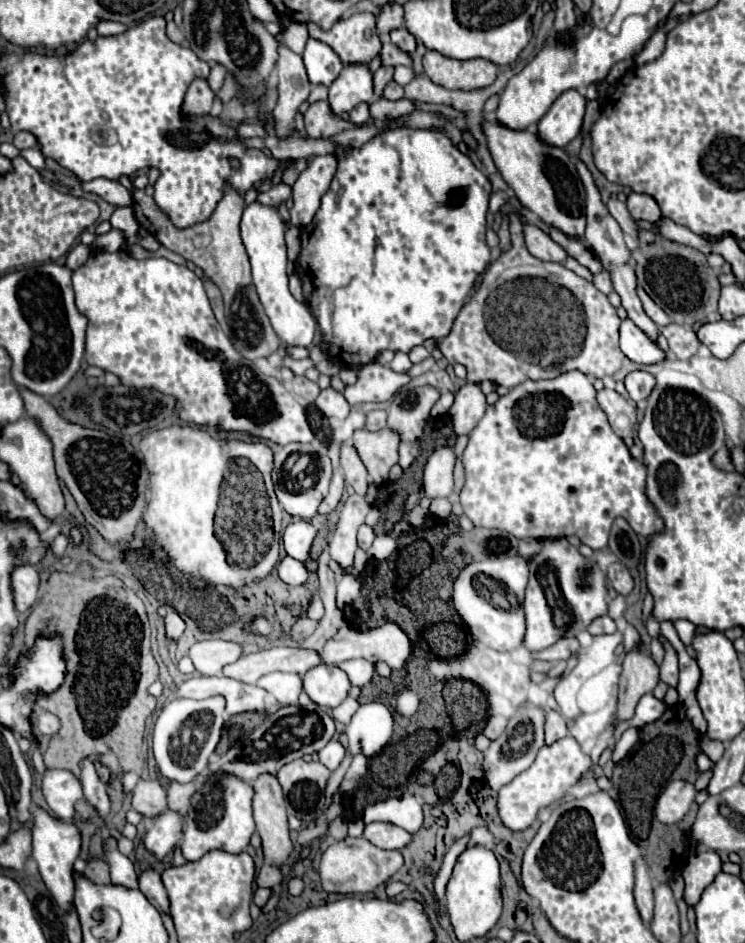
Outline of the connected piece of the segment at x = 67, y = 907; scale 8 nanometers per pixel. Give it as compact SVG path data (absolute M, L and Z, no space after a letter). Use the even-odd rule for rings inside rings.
M41 808L35 810L33 822L35 822L35 826L33 826L33 858L39 866L39 874L45 882L45 886L49 888L51 896L59 904L59 908L63 912L71 912L73 910L73 890L75 890L73 862L79 856L81 834L73 824L63 822L63 820L55 820Z

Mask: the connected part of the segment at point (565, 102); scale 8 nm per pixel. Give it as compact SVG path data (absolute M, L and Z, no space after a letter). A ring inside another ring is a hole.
M579 90L563 92L553 102L549 112L539 120L539 136L545 142L551 142L553 146L565 148L581 132L585 106L587 98Z

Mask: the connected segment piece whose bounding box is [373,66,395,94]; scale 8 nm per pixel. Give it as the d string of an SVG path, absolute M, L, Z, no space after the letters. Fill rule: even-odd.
M381 66L377 72L375 72L375 76L373 76L373 82L375 82L375 94L381 94L381 90L383 90L383 86L393 78L393 66Z

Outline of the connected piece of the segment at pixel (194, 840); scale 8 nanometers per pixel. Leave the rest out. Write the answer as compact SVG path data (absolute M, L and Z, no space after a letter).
M221 774L211 778L207 786L201 786L193 798L187 812L185 832L181 840L181 852L187 862L199 860L209 850L225 850L229 854L241 854L249 846L249 838L255 832L255 822L251 814L253 790L247 782Z

